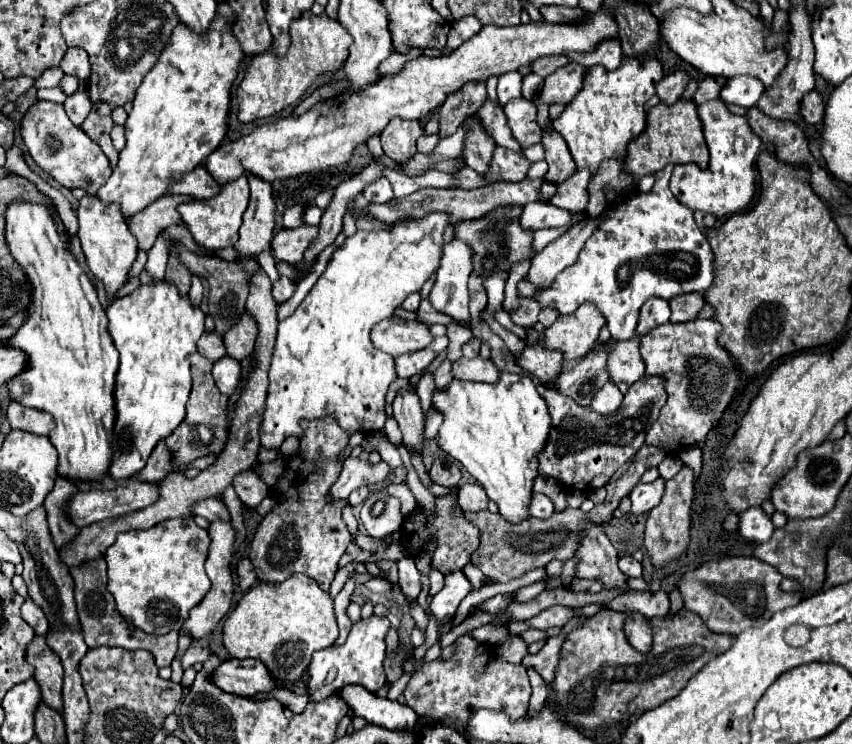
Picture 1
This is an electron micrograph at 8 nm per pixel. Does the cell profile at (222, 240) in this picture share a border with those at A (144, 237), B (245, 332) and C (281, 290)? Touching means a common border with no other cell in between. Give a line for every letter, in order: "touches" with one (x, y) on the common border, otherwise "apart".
A: touches (179, 211)
B: apart
C: apart

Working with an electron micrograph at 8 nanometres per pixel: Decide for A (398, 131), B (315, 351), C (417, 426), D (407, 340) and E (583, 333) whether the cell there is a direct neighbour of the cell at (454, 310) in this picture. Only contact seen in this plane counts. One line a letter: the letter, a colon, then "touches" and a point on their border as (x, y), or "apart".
A: apart
B: touches (441, 259)
C: apart
D: apart
E: apart

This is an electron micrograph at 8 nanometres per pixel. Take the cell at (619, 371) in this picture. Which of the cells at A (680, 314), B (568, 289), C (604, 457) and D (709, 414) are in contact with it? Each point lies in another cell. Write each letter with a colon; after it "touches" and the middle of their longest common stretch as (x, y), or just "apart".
A: apart
B: touches (627, 339)
C: touches (637, 380)
D: touches (642, 357)

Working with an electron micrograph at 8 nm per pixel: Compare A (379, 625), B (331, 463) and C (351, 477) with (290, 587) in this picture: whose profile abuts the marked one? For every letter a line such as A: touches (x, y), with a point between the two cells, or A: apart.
A: touches (318, 650)
B: touches (291, 575)
C: apart

